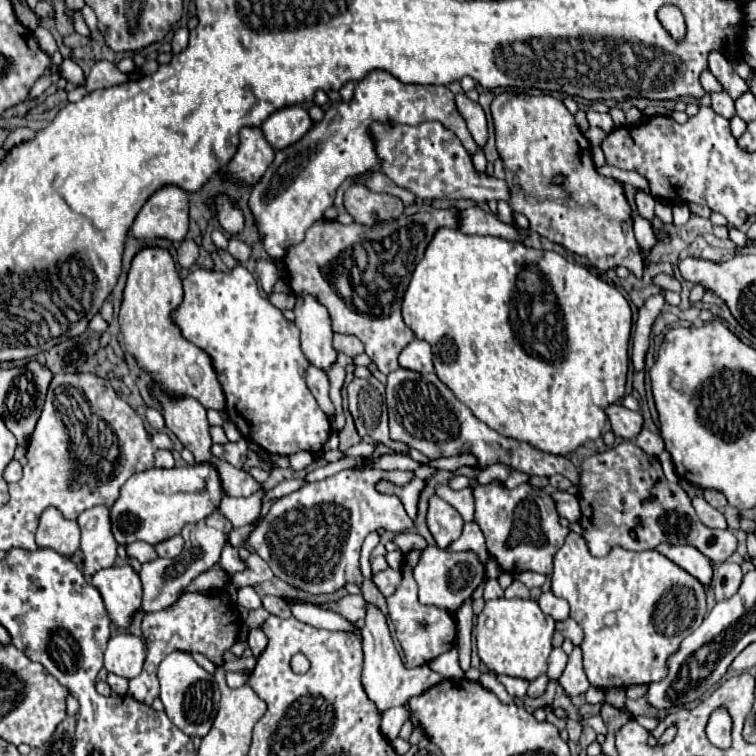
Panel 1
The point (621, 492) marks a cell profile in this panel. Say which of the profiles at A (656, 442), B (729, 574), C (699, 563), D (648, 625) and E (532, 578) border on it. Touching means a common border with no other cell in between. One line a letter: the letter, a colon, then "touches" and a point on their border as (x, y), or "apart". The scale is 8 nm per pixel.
A: touches (643, 449)
B: touches (722, 561)
C: touches (687, 545)
D: touches (612, 549)
E: apart

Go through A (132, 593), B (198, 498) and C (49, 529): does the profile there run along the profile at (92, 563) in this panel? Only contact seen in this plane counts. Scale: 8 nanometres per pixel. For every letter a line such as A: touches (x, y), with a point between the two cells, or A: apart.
A: touches (102, 568)
B: touches (111, 527)
C: touches (80, 534)

